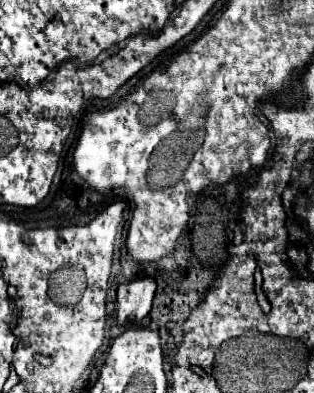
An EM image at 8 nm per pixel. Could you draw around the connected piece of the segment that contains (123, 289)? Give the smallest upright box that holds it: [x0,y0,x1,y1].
[117,278,155,324]

